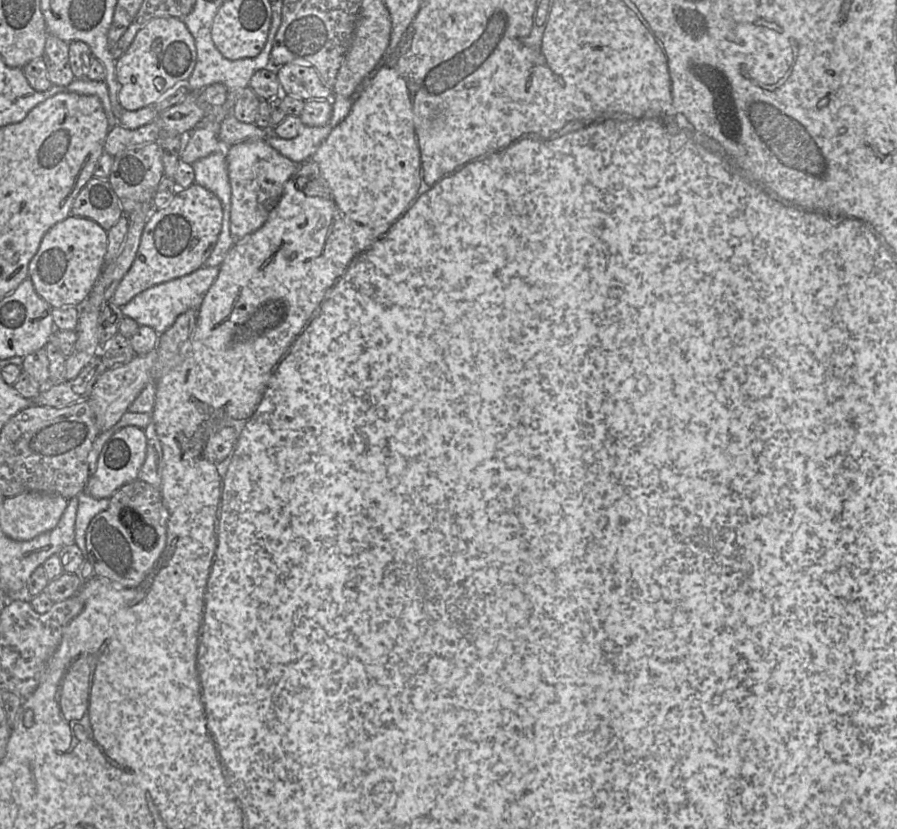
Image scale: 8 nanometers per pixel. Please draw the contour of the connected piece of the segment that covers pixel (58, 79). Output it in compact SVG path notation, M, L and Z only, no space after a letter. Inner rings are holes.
M48 32L42 59L53 85L68 86L76 77L69 64L69 43Z

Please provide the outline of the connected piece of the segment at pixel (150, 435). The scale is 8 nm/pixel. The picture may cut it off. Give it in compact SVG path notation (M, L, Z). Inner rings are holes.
M152 421L143 430L147 437L147 452L145 461L138 474L138 480L161 488L163 469L162 446Z

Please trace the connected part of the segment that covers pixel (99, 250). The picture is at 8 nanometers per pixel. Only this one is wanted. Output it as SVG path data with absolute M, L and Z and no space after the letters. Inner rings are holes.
M70 215L46 232L29 263L28 278L52 308L78 306L90 294L103 270L107 245L107 231L98 223Z

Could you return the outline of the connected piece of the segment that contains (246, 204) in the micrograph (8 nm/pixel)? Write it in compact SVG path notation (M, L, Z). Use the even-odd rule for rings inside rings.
M266 140L244 141L223 149L231 185L230 233L237 242L265 224L299 165L280 154Z

